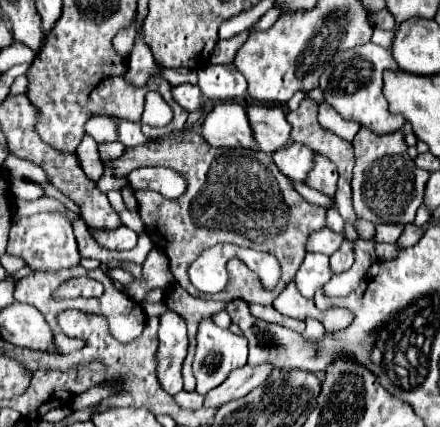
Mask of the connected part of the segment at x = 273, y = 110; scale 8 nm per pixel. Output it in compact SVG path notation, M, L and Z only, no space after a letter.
M247 106L247 116L259 144L259 150L265 154L273 154L277 150L287 148L291 138L291 124L285 118L285 112L279 106Z

